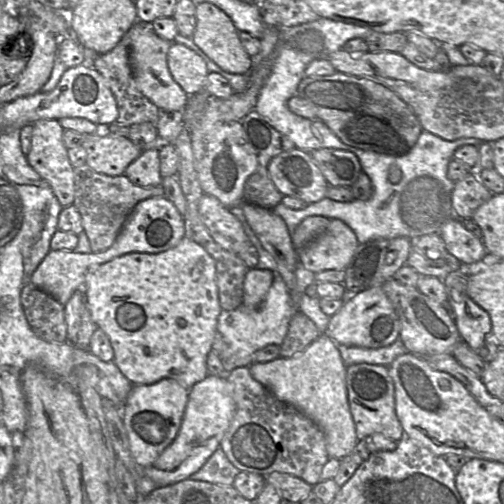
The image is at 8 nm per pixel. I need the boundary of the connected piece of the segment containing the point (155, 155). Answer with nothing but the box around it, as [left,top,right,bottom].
[124,147,161,187]

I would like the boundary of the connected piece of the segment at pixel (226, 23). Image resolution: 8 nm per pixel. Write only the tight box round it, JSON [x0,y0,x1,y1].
[192,4,251,73]

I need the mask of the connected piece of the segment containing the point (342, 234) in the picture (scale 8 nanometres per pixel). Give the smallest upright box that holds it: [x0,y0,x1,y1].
[298,220,359,274]

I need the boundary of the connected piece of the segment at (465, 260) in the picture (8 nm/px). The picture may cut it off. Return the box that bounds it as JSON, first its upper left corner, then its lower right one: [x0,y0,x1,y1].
[439,217,487,264]

